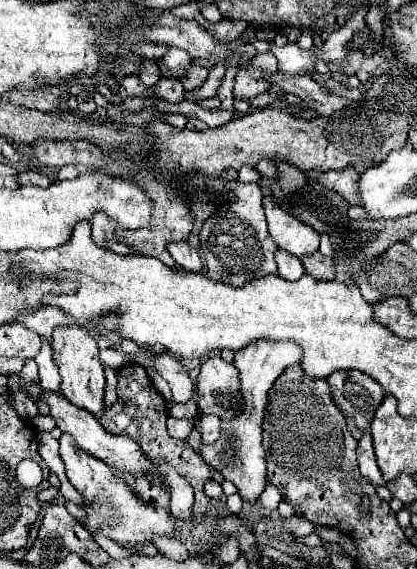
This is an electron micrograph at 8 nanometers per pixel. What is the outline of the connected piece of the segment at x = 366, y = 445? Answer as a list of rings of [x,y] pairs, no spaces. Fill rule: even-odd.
[[[365,431],[363,437],[359,439],[359,447],[357,447],[357,463],[359,463],[359,471],[361,475],[371,481],[373,485],[385,485],[385,479],[377,467],[377,459],[373,453],[373,441],[371,441],[371,433]]]

